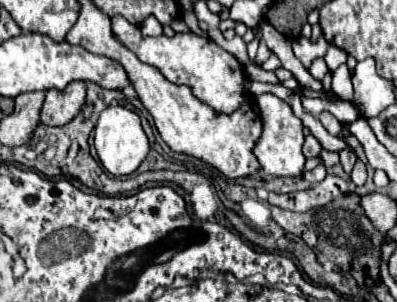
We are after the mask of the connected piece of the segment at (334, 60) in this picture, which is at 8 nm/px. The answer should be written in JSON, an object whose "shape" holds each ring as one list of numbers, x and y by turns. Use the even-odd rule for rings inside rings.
{"shape":[[330,45,330,49,328,49,328,53,326,53,326,57,324,57,324,61,328,63,328,67,330,67,330,71,334,71,338,65,342,65,342,63,346,63,346,51,342,51,340,47,336,47,336,45]]}

